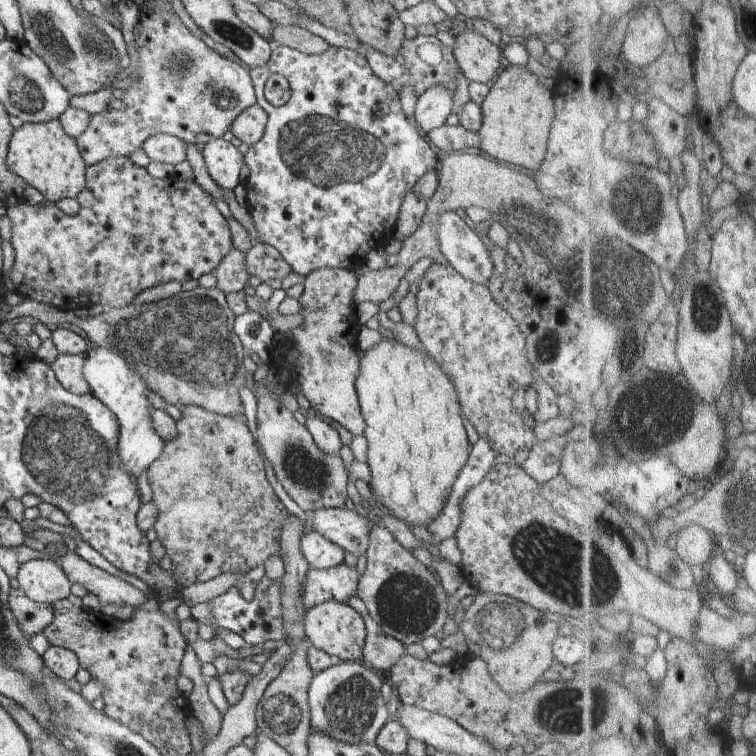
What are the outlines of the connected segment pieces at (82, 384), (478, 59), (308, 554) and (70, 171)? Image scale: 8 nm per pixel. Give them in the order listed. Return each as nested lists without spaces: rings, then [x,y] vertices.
[[[60,353],[58,358],[51,363],[50,366],[54,370],[56,379],[67,392],[76,395],[91,392],[82,373],[84,362],[85,358],[82,355]]]
[[[473,28],[456,36],[456,46],[451,51],[469,82],[487,84],[502,66],[500,48]]]
[[[314,530],[302,537],[301,550],[309,568],[316,570],[328,570],[345,562],[345,551]]]
[[[58,119],[42,123],[24,123],[12,134],[7,153],[8,169],[20,176],[27,185],[37,189],[45,198],[45,203],[56,204],[64,198],[77,198],[86,186],[85,169],[87,165],[78,150],[77,140],[65,134]]]

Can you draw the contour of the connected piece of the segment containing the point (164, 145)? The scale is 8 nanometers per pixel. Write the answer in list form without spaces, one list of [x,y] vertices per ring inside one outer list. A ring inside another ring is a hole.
[[[158,133],[150,136],[142,150],[152,162],[177,165],[186,160],[186,142],[170,134]]]

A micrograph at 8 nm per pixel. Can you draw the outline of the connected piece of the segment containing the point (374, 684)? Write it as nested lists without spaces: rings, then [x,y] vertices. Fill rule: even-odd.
[[[337,661],[313,676],[308,688],[311,728],[348,744],[362,742],[375,745],[380,730],[389,722],[390,714],[380,692],[385,677],[362,661]]]

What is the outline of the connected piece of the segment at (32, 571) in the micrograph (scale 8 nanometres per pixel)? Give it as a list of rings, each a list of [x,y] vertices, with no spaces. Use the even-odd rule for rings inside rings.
[[[51,559],[28,560],[18,569],[17,579],[19,589],[35,602],[51,604],[71,594],[68,576]]]

